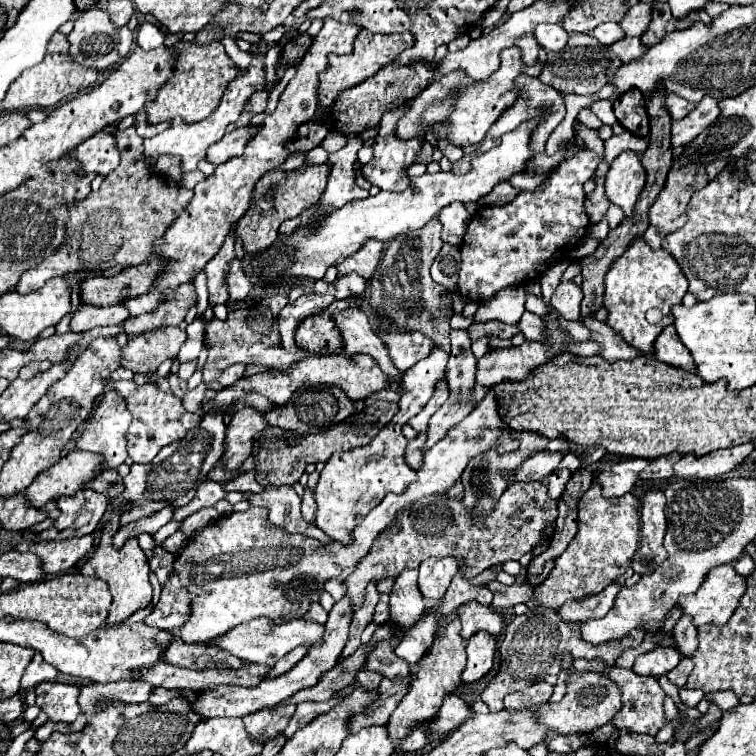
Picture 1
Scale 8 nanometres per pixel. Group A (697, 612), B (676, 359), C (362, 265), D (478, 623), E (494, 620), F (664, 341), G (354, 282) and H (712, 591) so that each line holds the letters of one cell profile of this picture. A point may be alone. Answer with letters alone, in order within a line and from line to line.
A H
B F
C
D E
G

